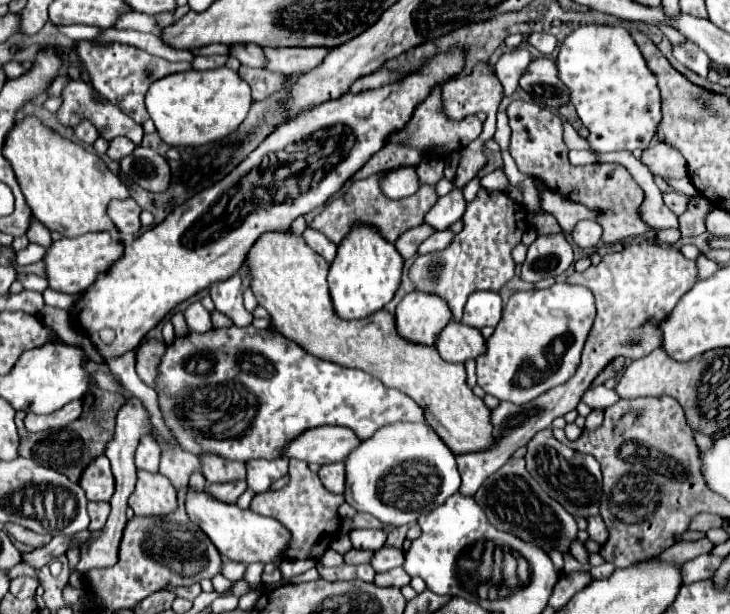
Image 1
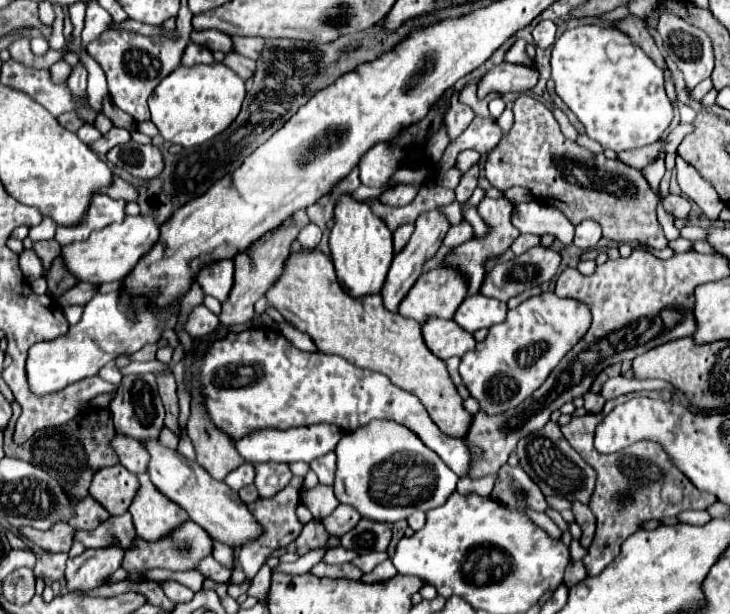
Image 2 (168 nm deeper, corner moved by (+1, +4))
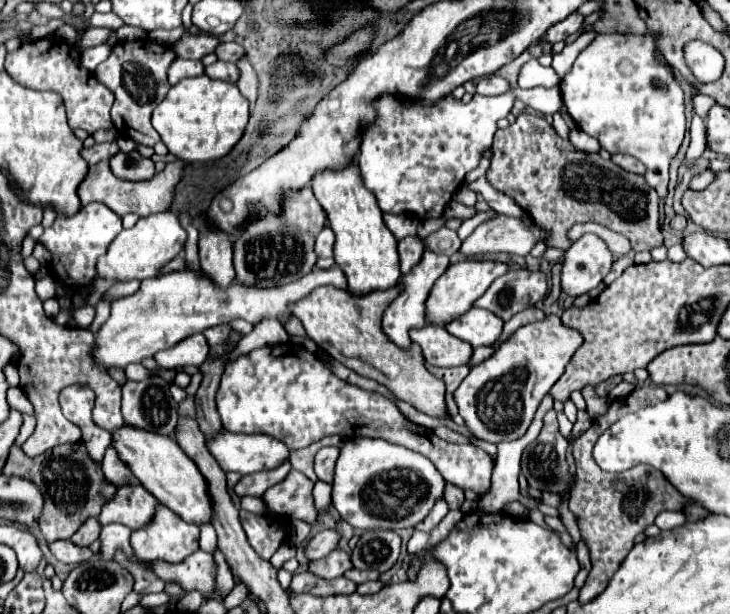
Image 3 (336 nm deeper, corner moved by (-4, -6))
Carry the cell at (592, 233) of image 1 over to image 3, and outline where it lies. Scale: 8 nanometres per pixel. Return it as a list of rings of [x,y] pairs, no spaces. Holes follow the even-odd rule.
[[[586,233],[564,253],[560,289],[568,297],[580,297],[598,287],[612,267],[612,253],[606,243]]]

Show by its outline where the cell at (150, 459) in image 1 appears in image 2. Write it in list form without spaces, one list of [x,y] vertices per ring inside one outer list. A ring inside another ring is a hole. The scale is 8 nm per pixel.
[[[115,435],[111,441],[111,447],[119,455],[119,463],[131,471],[131,473],[145,473],[149,465],[149,451],[139,443],[133,441],[131,437]]]

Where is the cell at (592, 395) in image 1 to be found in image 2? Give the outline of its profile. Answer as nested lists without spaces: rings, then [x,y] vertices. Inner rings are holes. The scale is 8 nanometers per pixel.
[[[613,377],[613,379],[607,379],[603,383],[603,389],[601,389],[601,395],[609,401],[609,399],[615,399],[615,397],[621,397],[621,395],[627,395],[631,391],[649,391],[649,389],[669,389],[675,396],[675,387],[671,383],[665,383],[665,381],[659,381],[659,379],[645,379],[645,381],[639,381],[635,377]]]

